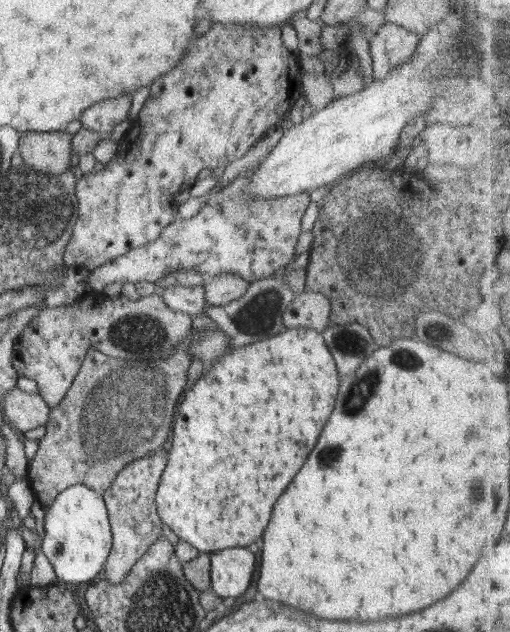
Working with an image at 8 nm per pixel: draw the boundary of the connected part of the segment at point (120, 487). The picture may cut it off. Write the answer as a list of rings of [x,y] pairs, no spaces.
[[[162,447],[149,458],[137,459],[120,470],[110,488],[103,491],[103,499],[108,512],[114,542],[106,559],[104,580],[118,584],[130,574],[134,563],[148,551],[148,547],[162,536],[162,522],[157,513],[155,496],[160,482],[160,474],[166,466],[166,452]]]

